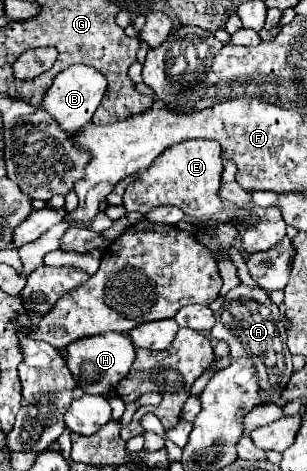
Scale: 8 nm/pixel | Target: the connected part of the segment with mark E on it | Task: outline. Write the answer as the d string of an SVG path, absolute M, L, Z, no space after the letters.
M183 141L165 149L145 171L139 171L137 179L127 187L123 195L123 205L127 211L147 213L155 205L177 205L185 211L193 223L207 223L217 217L223 203L217 195L223 171L223 157L217 141Z

